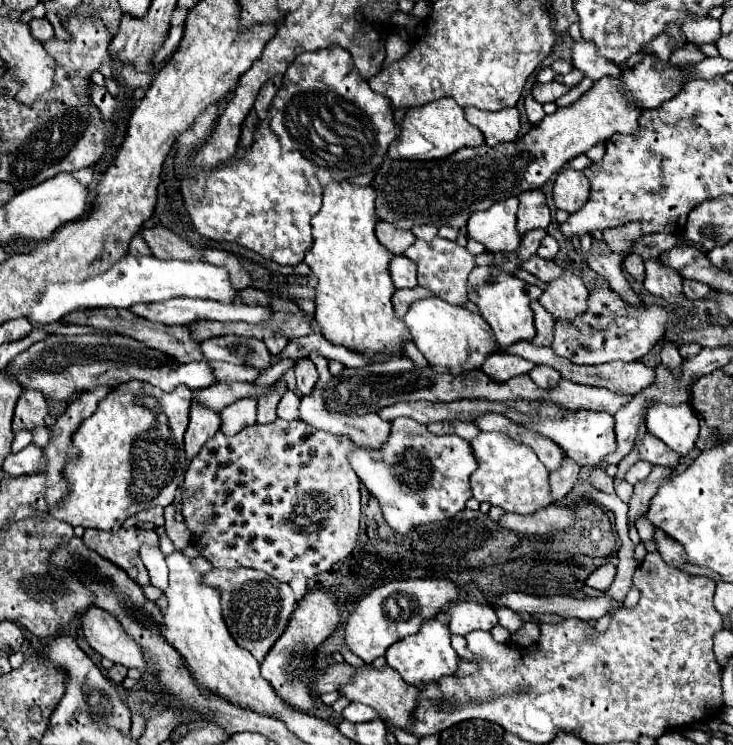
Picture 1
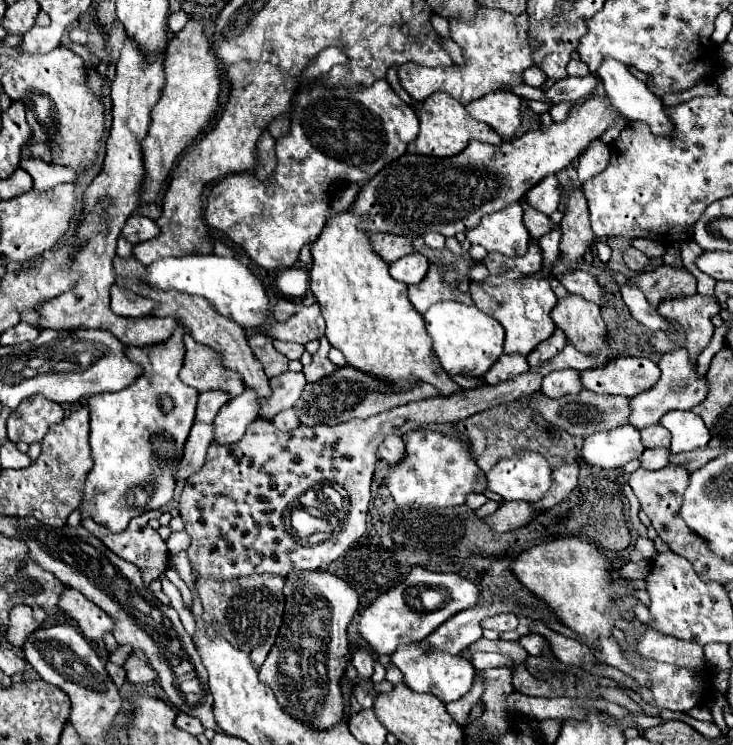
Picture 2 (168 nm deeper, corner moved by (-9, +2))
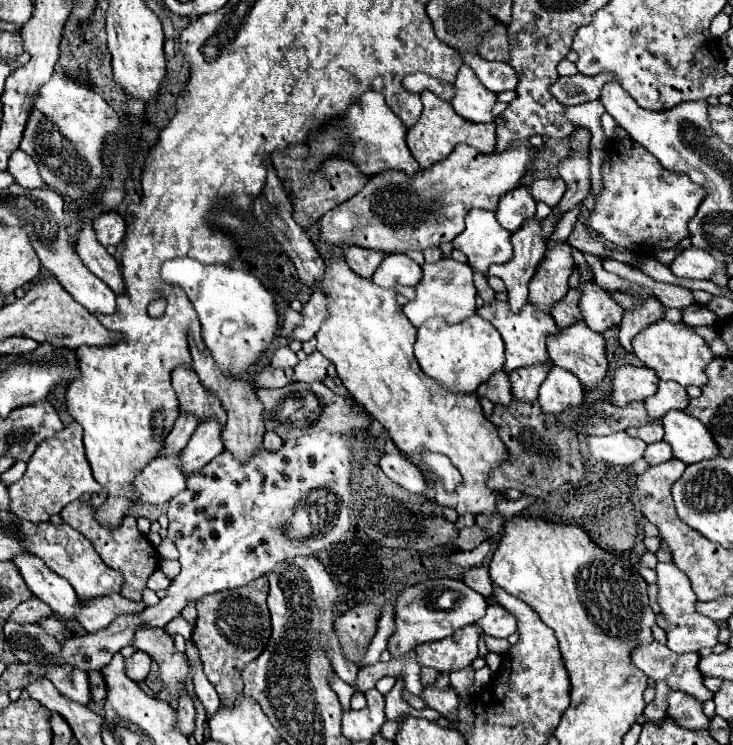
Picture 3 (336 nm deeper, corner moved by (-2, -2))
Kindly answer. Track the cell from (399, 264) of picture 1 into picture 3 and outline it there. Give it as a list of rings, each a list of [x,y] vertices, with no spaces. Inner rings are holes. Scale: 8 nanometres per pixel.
[[[388,255],[372,277],[372,281],[380,287],[394,287],[394,285],[414,287],[418,285],[420,279],[422,279],[420,265],[408,259],[406,255]]]

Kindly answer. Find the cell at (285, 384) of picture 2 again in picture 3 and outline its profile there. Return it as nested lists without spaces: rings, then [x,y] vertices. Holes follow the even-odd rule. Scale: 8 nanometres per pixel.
[[[318,351],[316,353],[312,353],[312,355],[308,355],[304,361],[300,361],[298,365],[296,365],[296,369],[294,369],[294,377],[290,379],[292,383],[294,381],[320,381],[324,375],[326,375],[326,367],[330,365],[330,361],[324,357],[324,355],[320,355]]]

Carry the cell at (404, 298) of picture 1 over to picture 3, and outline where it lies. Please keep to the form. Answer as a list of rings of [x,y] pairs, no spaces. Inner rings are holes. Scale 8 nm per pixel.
[[[450,257],[440,259],[438,263],[424,263],[422,265],[424,277],[416,285],[416,299],[408,301],[402,311],[410,319],[414,327],[420,327],[428,317],[444,317],[446,321],[462,321],[476,311],[476,287],[472,281],[472,269],[466,263],[458,263]]]

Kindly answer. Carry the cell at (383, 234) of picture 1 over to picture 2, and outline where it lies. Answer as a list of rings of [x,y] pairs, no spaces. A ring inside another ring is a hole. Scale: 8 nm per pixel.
[[[369,233],[369,241],[373,251],[385,261],[385,263],[393,263],[397,259],[401,259],[403,255],[411,253],[411,239],[405,237],[393,237],[387,233]]]

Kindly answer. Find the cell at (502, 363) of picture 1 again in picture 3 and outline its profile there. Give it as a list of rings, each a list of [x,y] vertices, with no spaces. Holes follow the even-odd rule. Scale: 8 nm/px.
[[[502,369],[496,371],[484,385],[480,385],[476,393],[490,399],[492,403],[502,403],[502,405],[508,405],[514,399],[512,387],[508,385],[508,373]]]

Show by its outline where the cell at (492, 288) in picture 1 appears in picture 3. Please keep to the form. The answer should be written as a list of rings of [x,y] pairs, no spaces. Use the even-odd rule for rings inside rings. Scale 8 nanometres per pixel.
[[[494,299],[492,303],[484,303],[482,307],[478,307],[476,315],[490,321],[500,331],[500,335],[504,339],[504,345],[506,345],[506,363],[504,363],[506,373],[510,373],[518,367],[532,365],[532,363],[542,363],[542,361],[550,363],[550,357],[548,357],[548,351],[546,351],[546,337],[550,333],[554,335],[558,331],[556,321],[552,319],[550,313],[544,313],[544,311],[536,309],[532,303],[526,303],[520,309],[520,313],[512,313],[508,309],[508,301]]]

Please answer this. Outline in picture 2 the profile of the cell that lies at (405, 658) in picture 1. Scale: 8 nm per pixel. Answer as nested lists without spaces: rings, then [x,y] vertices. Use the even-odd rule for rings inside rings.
[[[419,643],[415,645],[403,645],[399,647],[395,653],[389,655],[391,663],[397,665],[403,675],[405,675],[405,685],[417,693],[429,693],[439,697],[443,703],[451,703],[461,699],[473,685],[475,679],[475,667],[471,665],[471,661],[457,657],[457,655],[447,655],[447,653],[427,653],[419,647]]]

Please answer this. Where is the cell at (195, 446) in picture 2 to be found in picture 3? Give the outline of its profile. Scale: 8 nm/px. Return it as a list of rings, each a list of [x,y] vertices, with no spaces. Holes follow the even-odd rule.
[[[174,453],[172,457],[156,457],[154,461],[150,461],[150,465],[144,467],[144,471],[136,477],[134,485],[136,485],[136,491],[140,493],[140,501],[152,503],[152,505],[162,505],[162,503],[168,503],[180,491],[184,491],[186,481],[188,481],[188,477],[180,469],[180,453]]]

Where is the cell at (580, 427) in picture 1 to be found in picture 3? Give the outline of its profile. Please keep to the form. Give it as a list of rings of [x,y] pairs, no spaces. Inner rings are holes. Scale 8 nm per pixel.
[[[618,431],[608,437],[588,437],[588,449],[596,461],[610,465],[632,465],[642,457],[646,443]]]

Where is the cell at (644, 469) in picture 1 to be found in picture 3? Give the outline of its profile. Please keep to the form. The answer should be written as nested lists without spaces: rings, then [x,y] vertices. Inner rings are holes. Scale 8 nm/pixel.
[[[658,441],[658,443],[652,443],[652,445],[646,447],[642,459],[644,459],[648,465],[660,465],[660,463],[672,459],[672,449],[670,449],[668,443]]]

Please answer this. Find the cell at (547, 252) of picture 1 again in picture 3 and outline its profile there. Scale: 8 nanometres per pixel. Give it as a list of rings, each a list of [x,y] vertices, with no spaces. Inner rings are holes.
[[[578,127],[570,135],[570,157],[560,161],[558,171],[564,183],[568,185],[564,197],[560,203],[552,209],[552,215],[548,215],[542,225],[542,239],[548,241],[556,229],[556,223],[562,219],[566,211],[576,207],[588,197],[590,191],[590,169],[588,169],[588,143],[590,143],[590,133],[584,127]]]

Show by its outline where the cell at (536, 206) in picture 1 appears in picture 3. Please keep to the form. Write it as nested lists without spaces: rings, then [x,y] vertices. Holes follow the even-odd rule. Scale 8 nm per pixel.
[[[536,179],[528,185],[528,191],[534,201],[544,201],[546,205],[556,207],[566,191],[566,185],[562,179]]]

